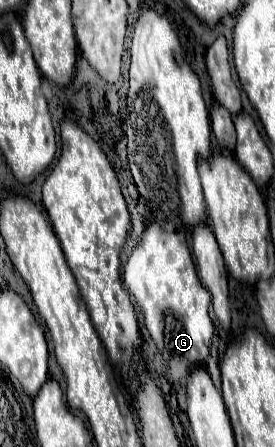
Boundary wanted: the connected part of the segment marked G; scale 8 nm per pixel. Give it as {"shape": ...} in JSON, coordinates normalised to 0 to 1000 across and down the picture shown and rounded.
{"shape":[[[535,501],[513,546],[484,559],[447,595],[447,631],[520,694],[527,734],[600,801],[622,850],[673,864],[695,828],[753,810],[782,743],[782,725],[760,711],[767,662],[724,631],[673,532],[571,519],[556,501]]]}

